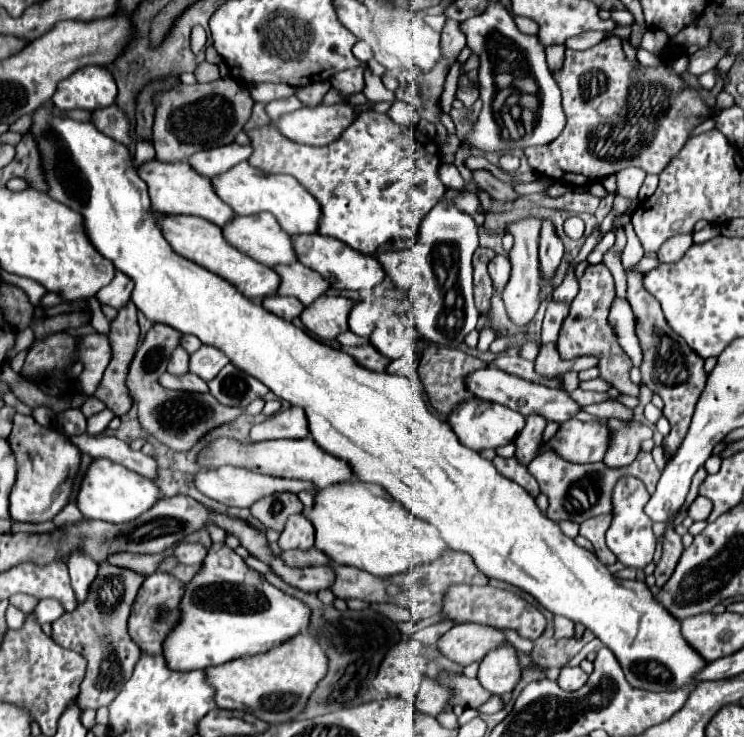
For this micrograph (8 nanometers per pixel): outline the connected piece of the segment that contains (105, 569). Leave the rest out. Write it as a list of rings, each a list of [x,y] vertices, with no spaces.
[[[110,563],[100,565],[98,577],[92,581],[86,601],[80,603],[72,613],[64,613],[54,621],[54,641],[66,649],[78,651],[88,661],[86,677],[78,695],[78,705],[82,705],[82,709],[98,709],[108,705],[132,675],[132,667],[142,651],[130,639],[126,623],[134,597],[144,579],[144,575],[134,573],[132,569],[122,569]]]

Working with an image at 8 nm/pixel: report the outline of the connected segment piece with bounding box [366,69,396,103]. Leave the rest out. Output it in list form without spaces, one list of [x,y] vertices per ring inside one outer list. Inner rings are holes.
[[[366,69],[366,99],[372,101],[372,103],[378,103],[378,101],[388,101],[388,103],[392,103],[392,101],[396,101],[394,93],[388,91],[388,89],[382,85],[380,77],[372,75],[370,69]]]

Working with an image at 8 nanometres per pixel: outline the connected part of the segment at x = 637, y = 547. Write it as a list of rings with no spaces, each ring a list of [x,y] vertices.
[[[622,477],[614,487],[614,519],[606,533],[606,541],[610,551],[626,567],[644,569],[648,563],[652,563],[656,551],[656,535],[652,533],[652,521],[644,513],[644,505],[648,503],[648,499],[650,495],[640,479]]]

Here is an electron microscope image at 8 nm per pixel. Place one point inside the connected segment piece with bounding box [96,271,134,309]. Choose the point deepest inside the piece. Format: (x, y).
(117, 294)

